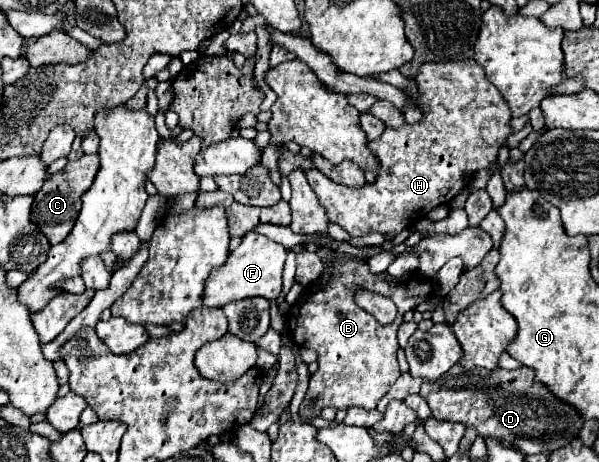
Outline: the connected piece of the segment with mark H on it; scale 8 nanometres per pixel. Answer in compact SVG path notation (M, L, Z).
M470 59L464 63L444 63L444 65L424 63L420 73L416 75L416 83L422 91L422 95L418 97L418 105L424 111L424 119L418 125L404 125L402 129L386 127L378 139L368 143L372 153L378 155L378 161L382 165L382 171L372 185L352 189L330 181L318 169L306 171L308 183L318 195L320 205L326 209L328 221L344 227L354 237L370 235L374 231L380 231L384 235L398 235L400 231L416 223L420 217L428 215L434 207L446 205L452 197L458 195L462 187L468 185L472 173L496 161L498 147L504 145L508 135L512 133L510 131L512 115L508 111L508 105L498 93L498 89L486 79L484 69L476 61Z

